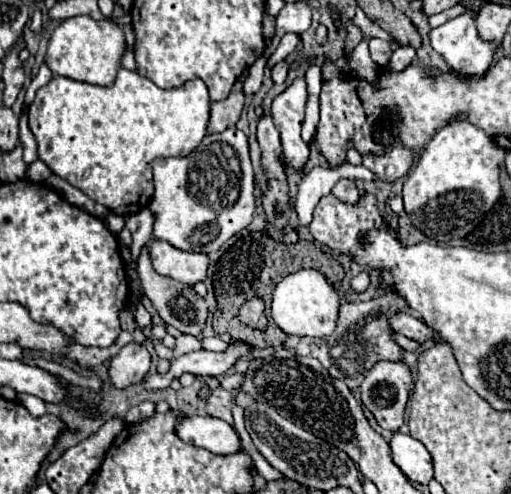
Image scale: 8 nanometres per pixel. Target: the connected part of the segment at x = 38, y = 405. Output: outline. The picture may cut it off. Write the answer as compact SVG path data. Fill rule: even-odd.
M18 393L18 397L16 397L16 401L18 403L22 403L32 415L44 415L46 413L46 407L44 407L44 401L42 399L38 399L38 397L34 397L34 395L26 395L26 393Z

